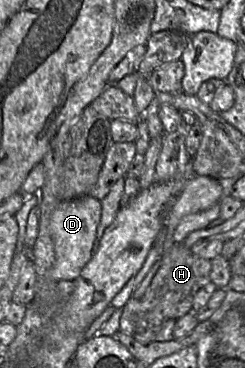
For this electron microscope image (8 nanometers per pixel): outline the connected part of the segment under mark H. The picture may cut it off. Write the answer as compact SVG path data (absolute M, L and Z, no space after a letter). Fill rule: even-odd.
M174 243L161 257L161 266L144 295L138 299L131 297L121 308L120 331L141 343L155 341L167 320L177 320L192 311L195 294L211 281L210 272L211 260L195 255L182 243Z

